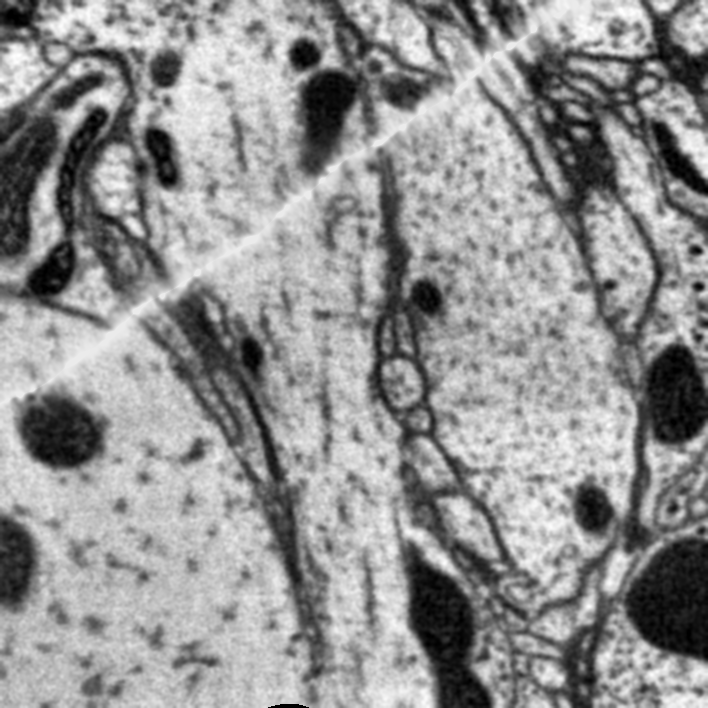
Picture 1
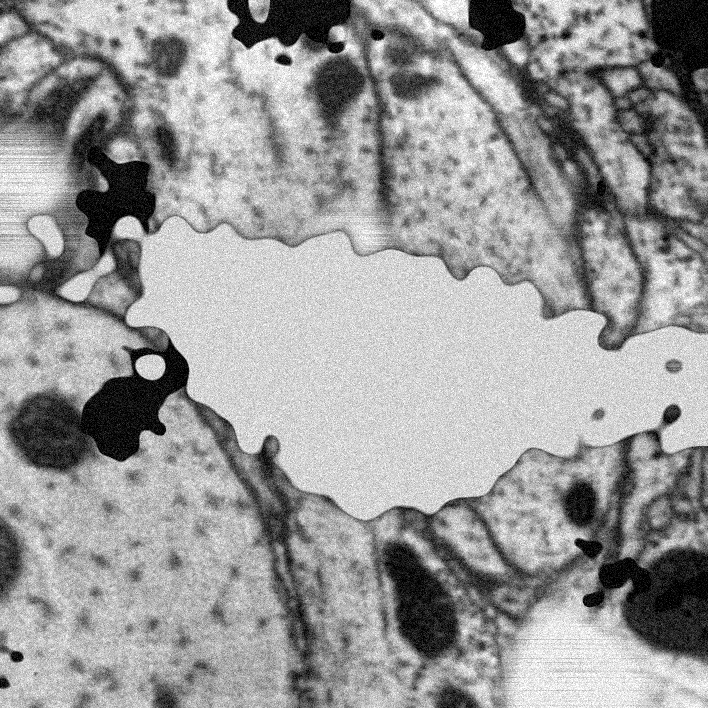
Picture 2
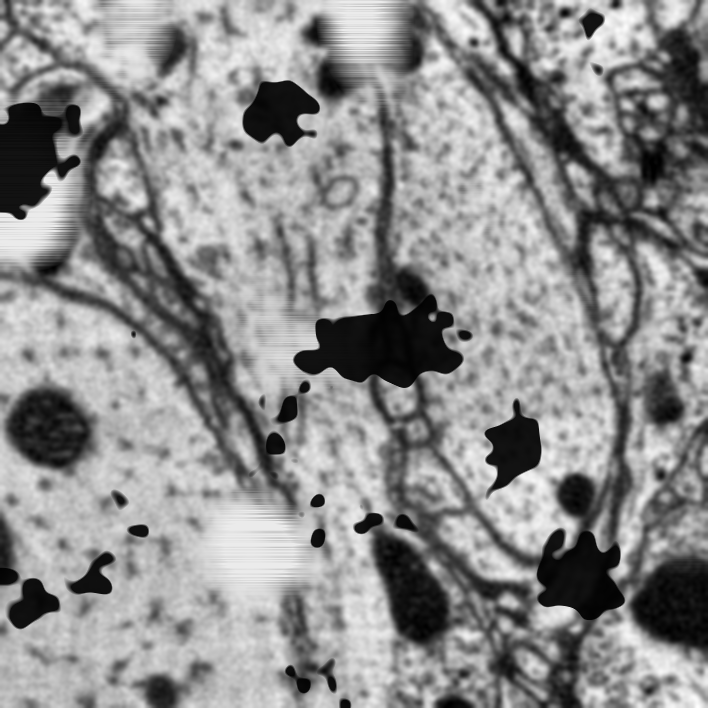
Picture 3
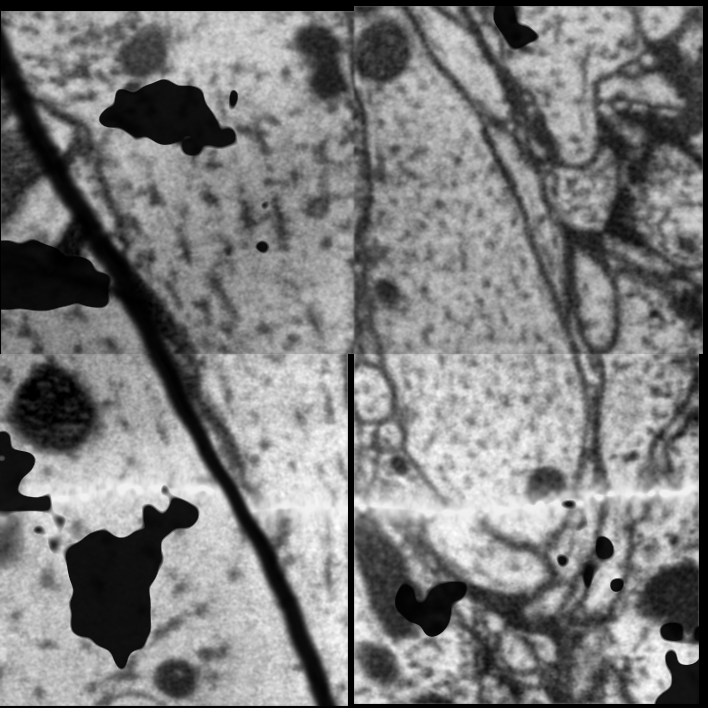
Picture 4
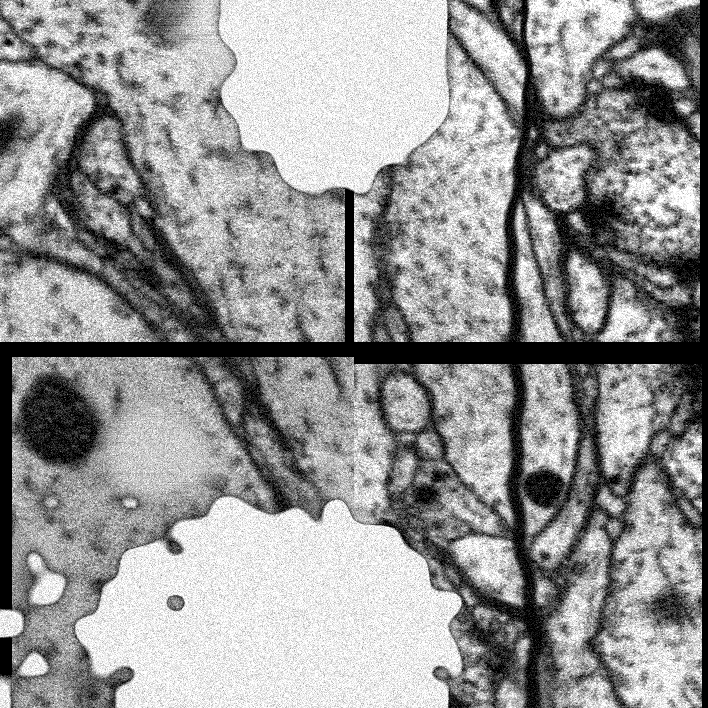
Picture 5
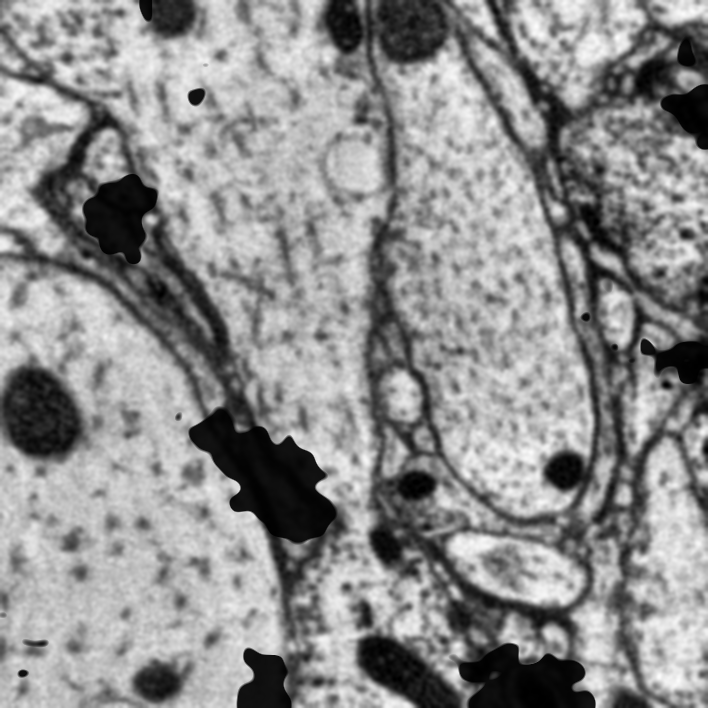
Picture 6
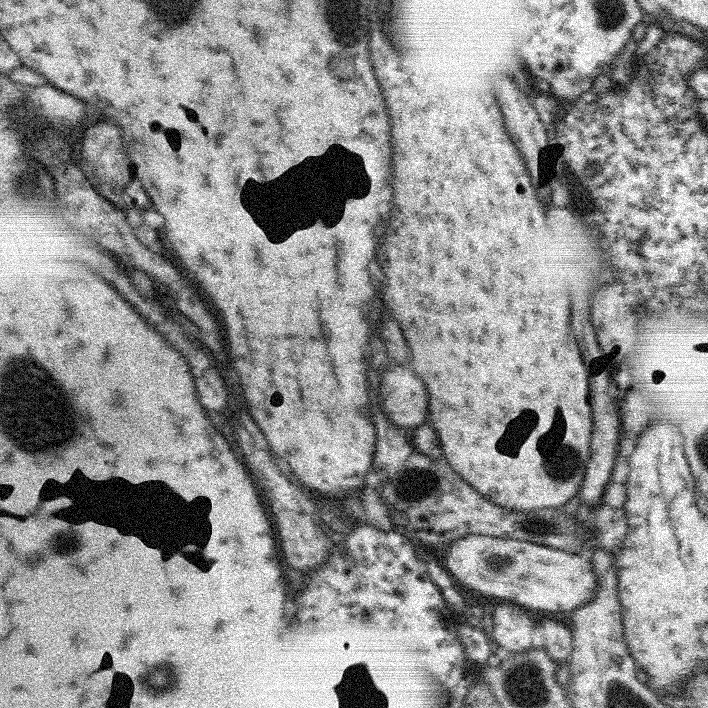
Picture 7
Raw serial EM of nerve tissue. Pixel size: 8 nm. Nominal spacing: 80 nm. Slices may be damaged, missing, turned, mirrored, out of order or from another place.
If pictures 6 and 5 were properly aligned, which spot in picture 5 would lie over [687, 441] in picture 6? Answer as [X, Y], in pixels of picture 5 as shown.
[668, 450]

